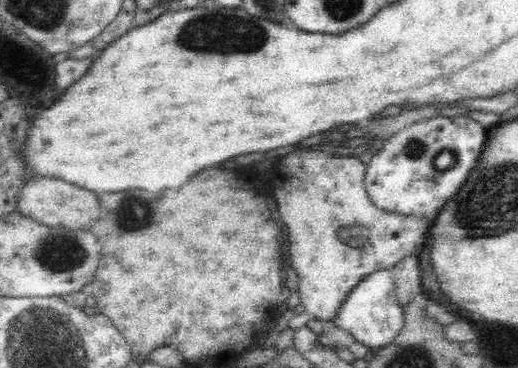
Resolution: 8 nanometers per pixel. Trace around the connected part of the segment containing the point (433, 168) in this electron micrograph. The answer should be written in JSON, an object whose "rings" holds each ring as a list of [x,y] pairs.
{"rings":[[[435,116],[393,133],[366,166],[363,181],[369,200],[386,213],[433,223],[478,163],[487,132],[486,127],[465,116]]]}

